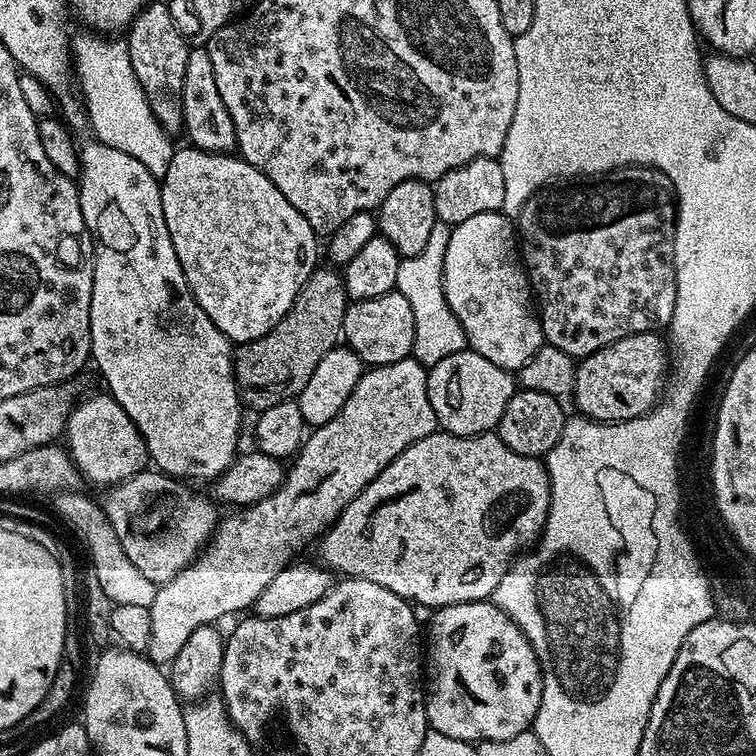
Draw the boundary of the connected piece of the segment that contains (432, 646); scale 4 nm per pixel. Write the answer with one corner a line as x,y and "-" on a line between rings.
488,600
438,608
431,616
432,629
426,632
424,701
431,731
469,742
505,740
529,731
536,723
544,679
534,646
530,646
526,634
498,605

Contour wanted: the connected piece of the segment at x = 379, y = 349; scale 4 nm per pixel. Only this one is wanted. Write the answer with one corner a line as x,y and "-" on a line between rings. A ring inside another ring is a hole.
395,290
378,298
351,301
344,312
342,340
368,366
409,359
414,346
414,314
410,302

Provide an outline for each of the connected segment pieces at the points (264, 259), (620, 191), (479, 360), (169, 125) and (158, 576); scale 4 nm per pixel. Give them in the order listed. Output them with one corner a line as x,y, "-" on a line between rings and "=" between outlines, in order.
183,147
173,151
170,166
160,180
166,230
170,230
170,242
174,242
174,254
178,254
188,288
198,306
206,310
206,318
233,345
248,344
254,338
262,338
291,310
294,298
298,298
310,274
316,271
318,233
282,198
282,190
270,182
268,175
250,166
250,162
236,154
=
617,168
614,172
601,172
599,176
582,176
579,178
561,178
549,182
522,206
518,217
518,247
528,283
532,286
538,301
540,325
544,331
547,344
562,350
573,358
583,358
602,350
607,344
618,342
630,334
642,334
664,330
672,323
674,302
676,301
676,263
674,262
674,242
676,241
676,213
678,205
676,194
672,190
670,178
656,168
=
471,350
452,352
450,358
435,361
428,368
428,397
430,406
434,406
436,423
445,432
453,432
455,436
481,436
484,432
492,432
502,418
502,410
510,402
510,398
518,391
517,381
507,368
494,366
482,354
=
149,2
132,20
126,32
126,43
130,54
130,66
142,82
146,102
154,110
154,118
163,126
165,132
176,134
184,127
182,118
182,82
186,82
186,58
190,47
184,41
172,12
164,4
=
145,470
126,478
121,484
111,485
105,491
108,493
105,494
104,500
102,499
104,513
108,515
110,526
114,526
114,534
126,558
130,558
136,569
157,586
170,582
186,565
191,564
216,531
217,505
211,499
208,501
195,496
188,488
191,487
187,483
177,480
174,476
167,476
165,472

